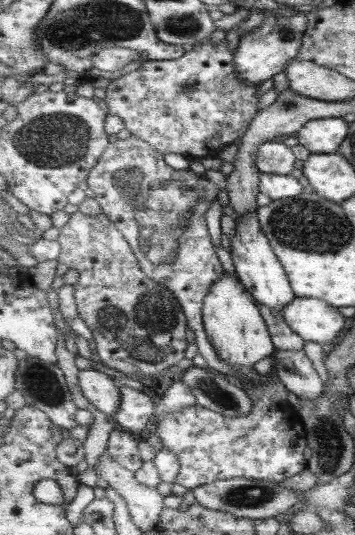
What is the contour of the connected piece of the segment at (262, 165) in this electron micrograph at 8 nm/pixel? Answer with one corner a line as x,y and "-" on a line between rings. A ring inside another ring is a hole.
267,142
260,147
257,165
261,174
290,176
296,165
292,149
284,143

